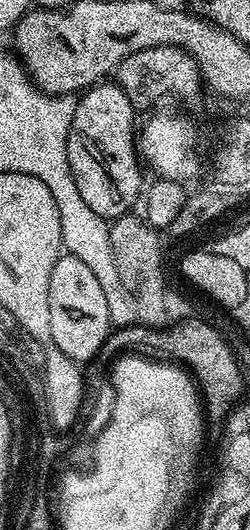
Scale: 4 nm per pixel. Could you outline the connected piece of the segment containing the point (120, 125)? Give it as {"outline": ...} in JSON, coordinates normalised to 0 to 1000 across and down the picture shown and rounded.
{"outline":[[[408,151],[356,164],[308,185],[308,202],[300,204],[300,219],[284,226],[284,242],[268,257],[268,302],[284,309],[284,332],[300,332],[300,349],[316,353],[316,362],[332,370],[332,377],[348,383],[392,408],[412,408],[428,415],[464,415],[472,411],[504,409],[520,402],[516,396],[532,387],[552,387],[556,375],[572,366],[572,345],[564,347],[564,317],[572,319],[568,300],[552,289],[552,270],[540,266],[540,238],[532,245],[532,215],[540,215],[540,202],[508,181],[508,174],[452,151]]]}

